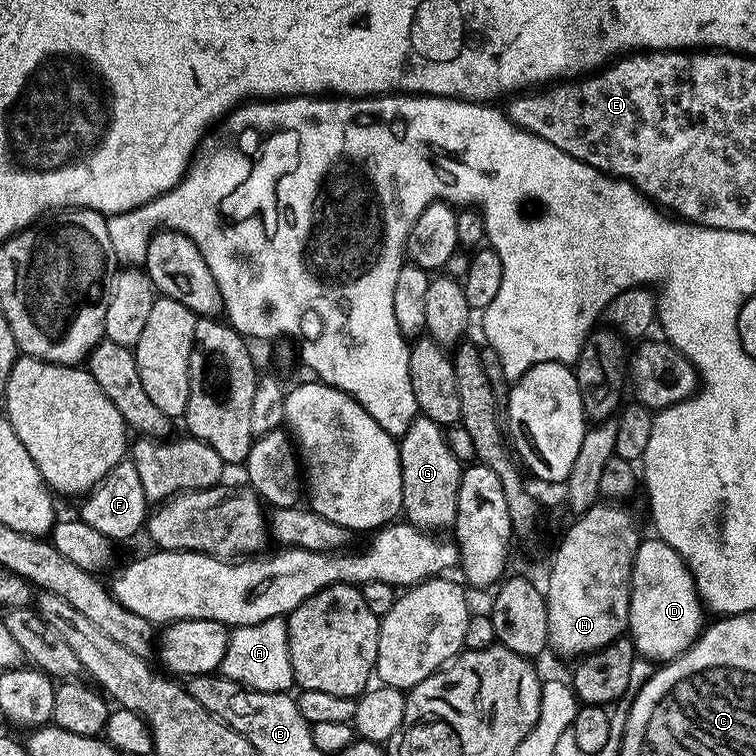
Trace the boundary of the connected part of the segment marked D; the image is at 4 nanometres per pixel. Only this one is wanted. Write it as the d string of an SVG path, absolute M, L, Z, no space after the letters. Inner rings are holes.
M641 539L636 551L636 561L632 564L632 578L628 585L630 614L628 615L627 635L641 657L653 662L667 662L682 655L699 638L706 624L706 619L704 620L706 609L700 602L696 583L686 562L664 540L651 539Z

